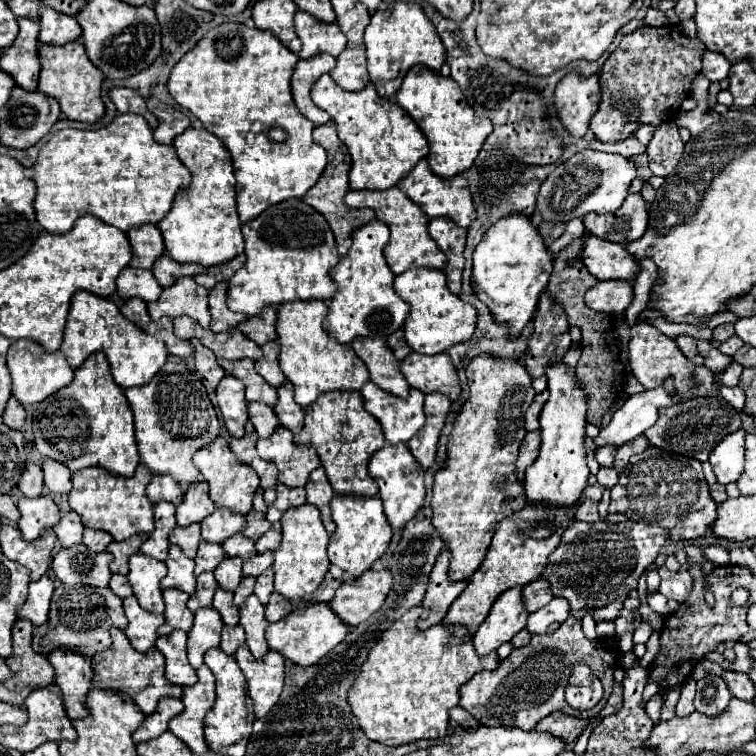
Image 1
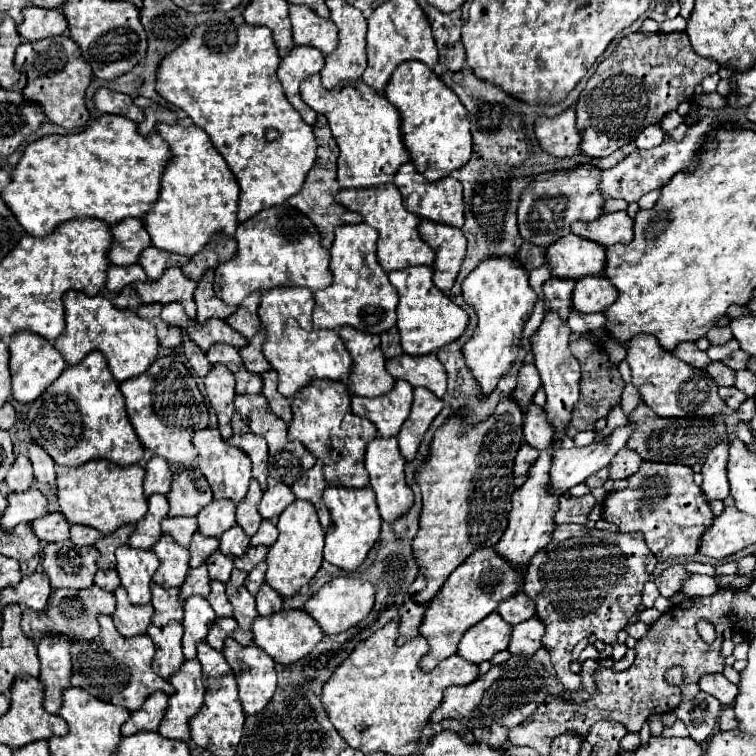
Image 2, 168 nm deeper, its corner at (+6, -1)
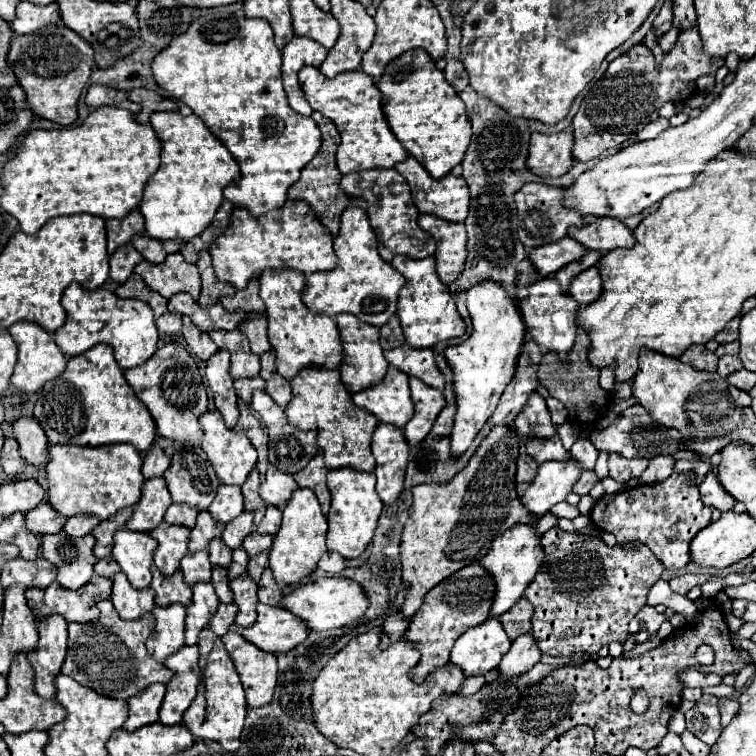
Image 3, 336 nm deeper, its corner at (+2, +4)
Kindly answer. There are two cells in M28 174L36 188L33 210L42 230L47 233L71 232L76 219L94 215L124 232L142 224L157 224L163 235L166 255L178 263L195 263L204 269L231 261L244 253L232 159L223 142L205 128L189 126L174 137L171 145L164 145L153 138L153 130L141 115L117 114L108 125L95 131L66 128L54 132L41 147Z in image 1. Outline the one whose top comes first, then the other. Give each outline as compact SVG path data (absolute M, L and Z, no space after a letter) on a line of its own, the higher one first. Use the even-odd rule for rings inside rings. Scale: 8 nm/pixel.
M133 113L117 114L108 125L95 131L66 128L54 132L28 174L36 188L33 210L37 221L42 230L55 235L71 232L75 220L84 215L94 215L124 232L142 224L158 224L171 210L176 193L187 188L192 178L173 144L158 143L145 118Z
M192 126L176 135L172 144L192 178L187 188L176 193L171 210L157 224L163 235L166 255L178 263L195 263L203 269L231 261L244 253L244 235L229 150L213 133Z

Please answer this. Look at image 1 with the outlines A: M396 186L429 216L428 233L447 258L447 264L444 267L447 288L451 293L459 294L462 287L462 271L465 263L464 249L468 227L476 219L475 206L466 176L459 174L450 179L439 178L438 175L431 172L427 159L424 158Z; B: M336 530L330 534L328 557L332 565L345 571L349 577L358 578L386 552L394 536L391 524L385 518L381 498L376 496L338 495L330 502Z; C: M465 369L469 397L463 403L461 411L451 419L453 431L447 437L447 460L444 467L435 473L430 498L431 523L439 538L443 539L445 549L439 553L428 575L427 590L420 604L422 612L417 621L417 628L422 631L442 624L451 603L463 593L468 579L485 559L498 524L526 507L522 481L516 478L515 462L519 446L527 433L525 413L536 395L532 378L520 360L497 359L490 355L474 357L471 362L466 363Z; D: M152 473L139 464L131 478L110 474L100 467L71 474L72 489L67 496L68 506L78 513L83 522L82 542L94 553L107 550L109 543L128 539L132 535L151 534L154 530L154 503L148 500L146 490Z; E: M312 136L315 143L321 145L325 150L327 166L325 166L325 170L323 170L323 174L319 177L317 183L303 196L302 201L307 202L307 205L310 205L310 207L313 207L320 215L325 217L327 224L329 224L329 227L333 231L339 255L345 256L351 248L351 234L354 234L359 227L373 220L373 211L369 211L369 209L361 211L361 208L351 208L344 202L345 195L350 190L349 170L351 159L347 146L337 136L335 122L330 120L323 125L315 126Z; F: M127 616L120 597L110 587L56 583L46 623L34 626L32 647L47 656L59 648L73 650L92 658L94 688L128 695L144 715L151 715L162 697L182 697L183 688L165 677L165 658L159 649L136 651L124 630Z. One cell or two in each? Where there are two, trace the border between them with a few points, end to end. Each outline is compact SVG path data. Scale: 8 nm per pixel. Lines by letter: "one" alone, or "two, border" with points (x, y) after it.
A: two, border (430, 218), (438, 216), (447, 217), (460, 226), (467, 228)
B: one
C: two, border (445, 548), (450, 555), (447, 576), (454, 581), (464, 580), (466, 582)
D: two, border (84, 527), (88, 526), (104, 530), (113, 540)
E: one
F: two, border (123, 630), (113, 626), (109, 630), (111, 644), (91, 657)

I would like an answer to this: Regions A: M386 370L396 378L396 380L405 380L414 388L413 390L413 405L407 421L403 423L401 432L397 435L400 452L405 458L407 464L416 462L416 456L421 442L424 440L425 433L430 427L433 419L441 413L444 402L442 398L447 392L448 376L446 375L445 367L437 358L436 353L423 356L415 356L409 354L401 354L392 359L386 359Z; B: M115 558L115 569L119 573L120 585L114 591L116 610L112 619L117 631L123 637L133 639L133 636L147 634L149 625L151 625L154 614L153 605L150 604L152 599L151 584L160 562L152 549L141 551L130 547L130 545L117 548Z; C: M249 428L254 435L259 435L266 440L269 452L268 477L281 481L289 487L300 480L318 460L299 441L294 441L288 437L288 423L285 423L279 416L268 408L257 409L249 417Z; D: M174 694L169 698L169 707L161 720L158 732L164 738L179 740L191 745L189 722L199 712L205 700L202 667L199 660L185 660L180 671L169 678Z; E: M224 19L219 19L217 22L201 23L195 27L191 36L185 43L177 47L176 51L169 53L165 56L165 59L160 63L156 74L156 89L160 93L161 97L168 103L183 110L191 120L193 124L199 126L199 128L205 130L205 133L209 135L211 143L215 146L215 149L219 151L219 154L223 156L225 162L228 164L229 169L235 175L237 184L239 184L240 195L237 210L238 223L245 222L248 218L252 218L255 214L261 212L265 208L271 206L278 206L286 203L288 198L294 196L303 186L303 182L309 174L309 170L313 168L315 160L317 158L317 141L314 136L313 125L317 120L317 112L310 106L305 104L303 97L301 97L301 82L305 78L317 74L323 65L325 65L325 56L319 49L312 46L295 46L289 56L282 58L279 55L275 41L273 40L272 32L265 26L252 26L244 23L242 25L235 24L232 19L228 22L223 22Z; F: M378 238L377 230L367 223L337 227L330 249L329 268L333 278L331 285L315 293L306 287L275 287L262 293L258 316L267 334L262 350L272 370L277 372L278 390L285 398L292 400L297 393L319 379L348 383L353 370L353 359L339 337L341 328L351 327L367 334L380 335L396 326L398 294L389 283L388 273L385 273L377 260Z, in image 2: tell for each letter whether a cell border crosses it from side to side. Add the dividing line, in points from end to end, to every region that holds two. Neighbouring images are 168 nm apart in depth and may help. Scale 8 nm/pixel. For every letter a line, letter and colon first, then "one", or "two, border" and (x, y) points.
A: two, border (414, 389), (416, 387), (425, 387), (441, 398)
B: two, border (119, 585), (126, 591), (127, 597), (132, 603), (137, 605), (149, 603)
C: one
D: one
E: two, border (282, 58), (276, 75), (283, 93), (300, 117), (312, 125)
F: two, border (314, 293), (314, 307), (311, 314), (312, 324), (317, 328), (338, 332)

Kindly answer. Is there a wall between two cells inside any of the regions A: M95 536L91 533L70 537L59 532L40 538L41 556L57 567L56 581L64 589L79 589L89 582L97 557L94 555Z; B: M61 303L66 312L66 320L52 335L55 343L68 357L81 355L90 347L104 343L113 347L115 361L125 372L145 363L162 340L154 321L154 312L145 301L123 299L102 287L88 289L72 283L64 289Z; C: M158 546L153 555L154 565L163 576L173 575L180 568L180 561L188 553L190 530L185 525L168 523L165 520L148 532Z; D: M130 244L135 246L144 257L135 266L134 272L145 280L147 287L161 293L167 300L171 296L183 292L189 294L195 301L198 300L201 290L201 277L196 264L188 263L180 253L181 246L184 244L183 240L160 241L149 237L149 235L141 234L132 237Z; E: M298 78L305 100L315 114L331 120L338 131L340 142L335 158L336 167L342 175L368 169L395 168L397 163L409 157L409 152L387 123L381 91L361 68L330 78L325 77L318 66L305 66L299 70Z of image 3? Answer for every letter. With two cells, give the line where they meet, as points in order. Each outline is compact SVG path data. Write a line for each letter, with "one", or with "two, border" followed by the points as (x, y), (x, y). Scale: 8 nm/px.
A: one
B: one
C: one
D: two, border (179, 252), (171, 252), (162, 261), (155, 263), (146, 260), (144, 257)
E: one

